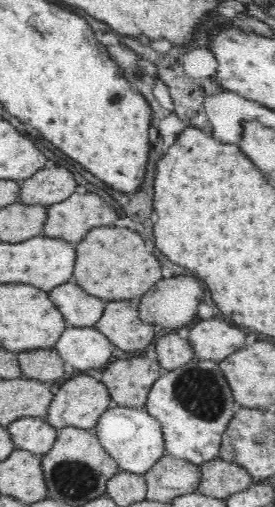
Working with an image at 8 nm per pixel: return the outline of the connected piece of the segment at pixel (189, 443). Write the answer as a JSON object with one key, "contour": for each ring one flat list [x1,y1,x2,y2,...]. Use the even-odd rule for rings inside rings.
{"contour":[[192,358,187,364,165,371,147,390,145,409,162,427,165,452,196,465,214,460,222,430,238,405,230,385,215,361]]}

